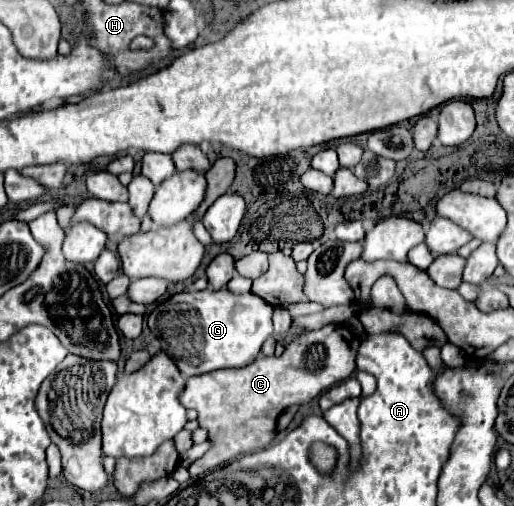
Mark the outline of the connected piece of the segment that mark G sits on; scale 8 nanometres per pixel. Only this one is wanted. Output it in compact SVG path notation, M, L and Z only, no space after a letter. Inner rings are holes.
M228 289L184 291L156 305L146 321L160 339L162 351L176 363L184 379L190 379L218 369L250 365L260 355L264 339L272 335L272 305L254 293L236 295Z

